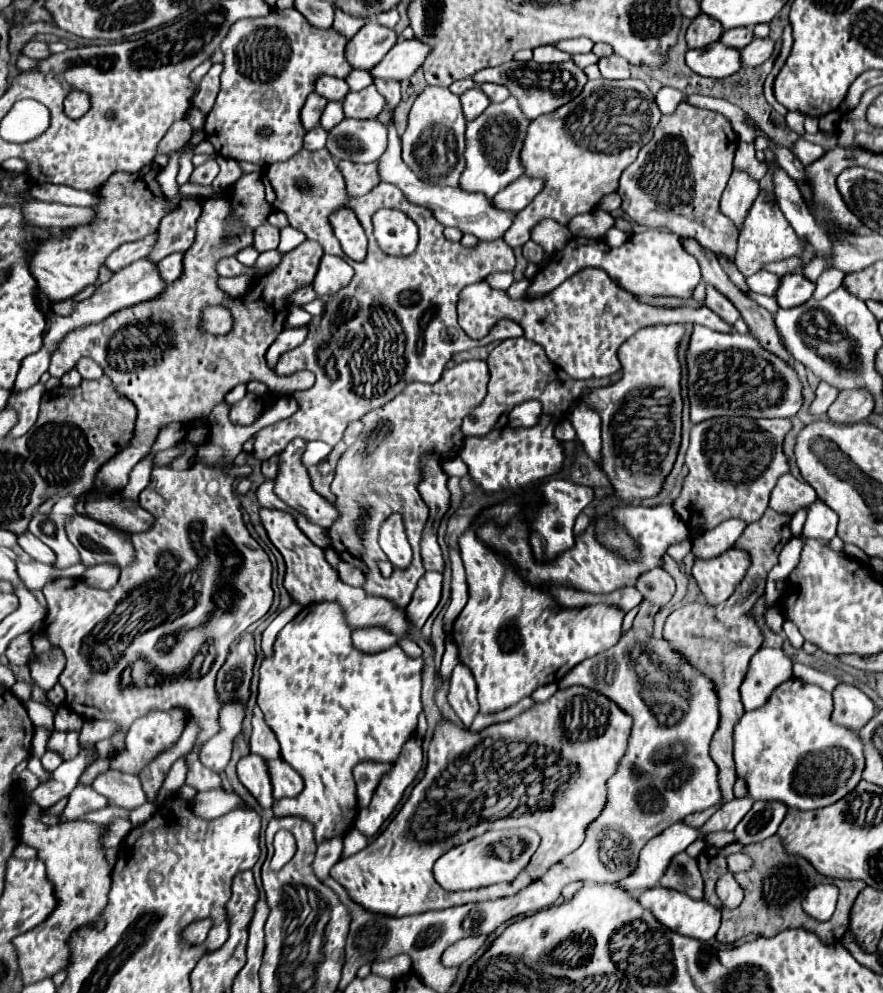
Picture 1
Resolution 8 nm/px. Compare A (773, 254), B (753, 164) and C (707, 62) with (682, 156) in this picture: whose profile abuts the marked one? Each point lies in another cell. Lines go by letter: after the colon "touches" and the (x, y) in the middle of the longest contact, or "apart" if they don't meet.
A: touches (735, 250)
B: touches (734, 155)
C: apart

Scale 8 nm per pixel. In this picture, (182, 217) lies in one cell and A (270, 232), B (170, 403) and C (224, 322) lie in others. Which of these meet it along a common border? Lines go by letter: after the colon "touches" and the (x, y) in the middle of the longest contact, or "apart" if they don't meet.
A: apart
B: touches (195, 227)
C: apart

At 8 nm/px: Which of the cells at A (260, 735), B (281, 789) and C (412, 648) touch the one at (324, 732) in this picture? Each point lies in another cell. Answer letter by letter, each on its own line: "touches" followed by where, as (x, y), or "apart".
A: touches (266, 723)
B: touches (298, 774)
C: touches (407, 654)

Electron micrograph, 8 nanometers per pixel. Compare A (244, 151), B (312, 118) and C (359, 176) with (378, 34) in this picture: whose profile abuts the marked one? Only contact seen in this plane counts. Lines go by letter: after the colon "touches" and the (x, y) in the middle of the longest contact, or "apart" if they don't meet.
A: touches (344, 55)
B: apart
C: apart

